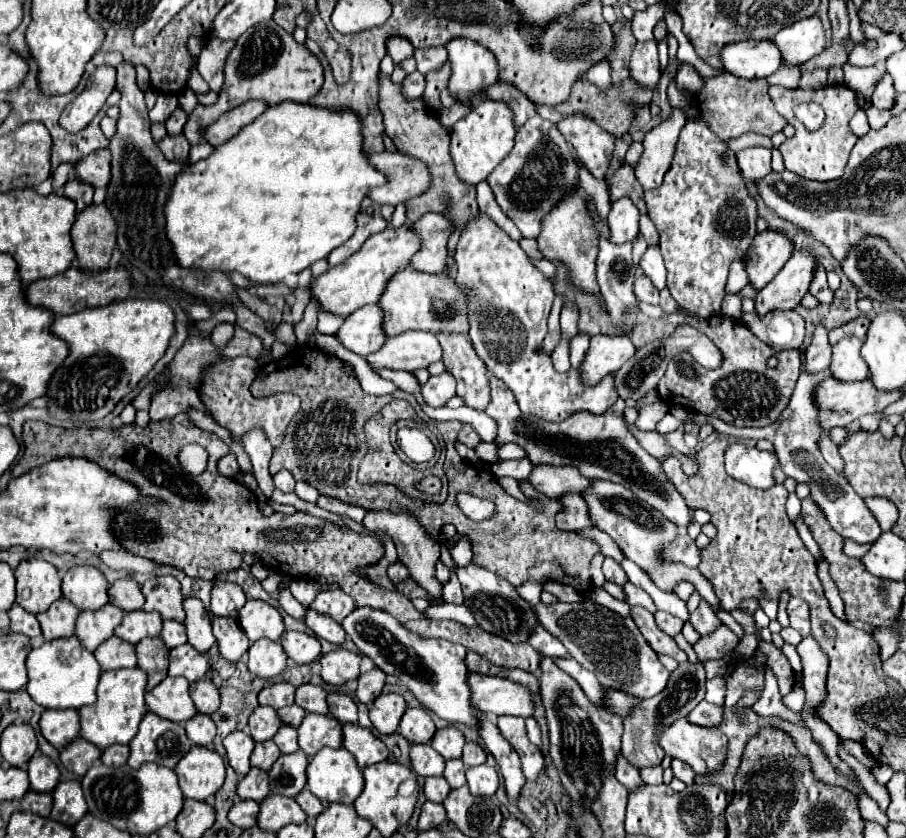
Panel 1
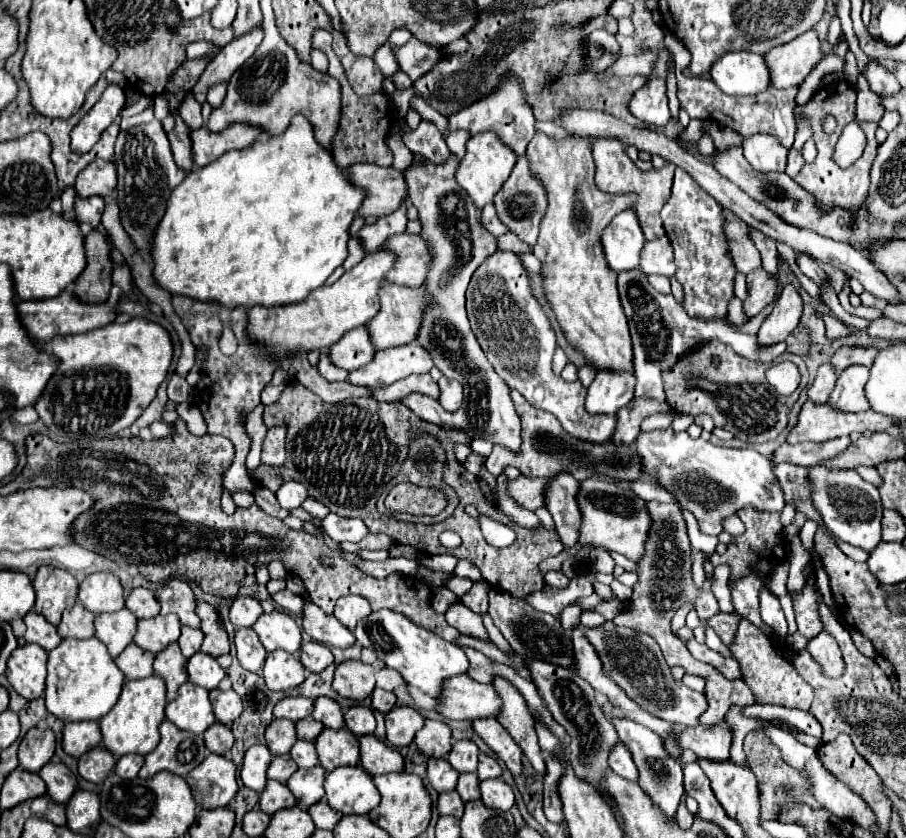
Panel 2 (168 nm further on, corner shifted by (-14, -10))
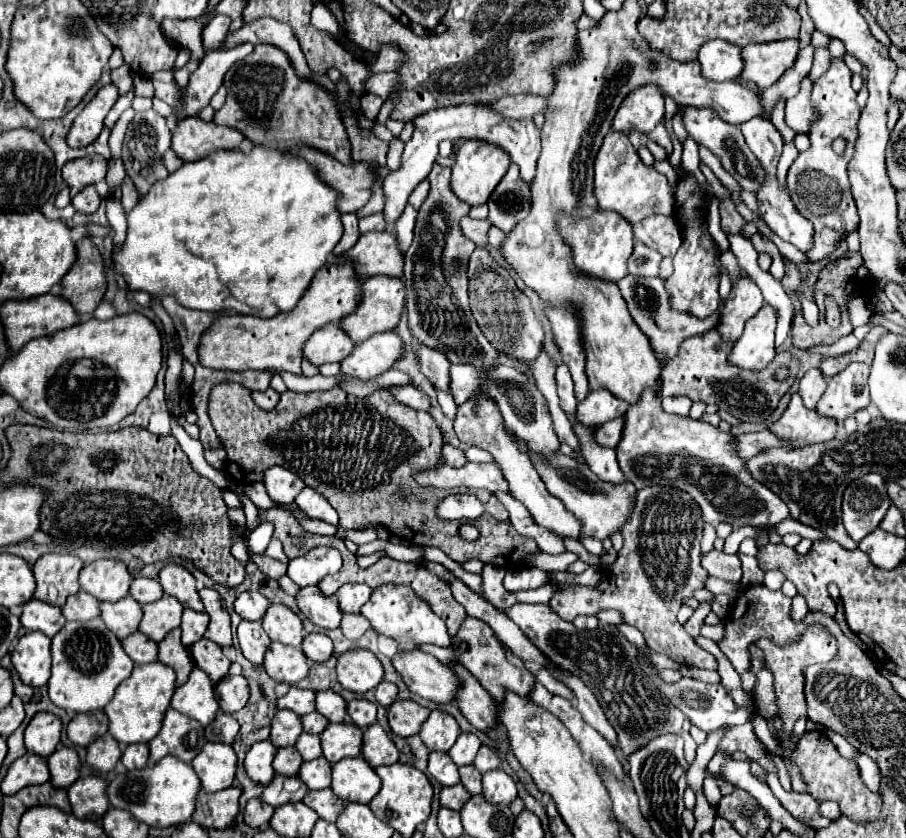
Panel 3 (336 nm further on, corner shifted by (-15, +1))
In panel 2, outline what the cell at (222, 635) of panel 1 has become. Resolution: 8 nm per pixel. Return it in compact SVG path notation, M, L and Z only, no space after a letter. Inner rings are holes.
M238 629L234 635L234 645L236 645L236 657L240 665L246 671L258 673L264 665L266 659L266 649L262 647L258 635L252 629Z

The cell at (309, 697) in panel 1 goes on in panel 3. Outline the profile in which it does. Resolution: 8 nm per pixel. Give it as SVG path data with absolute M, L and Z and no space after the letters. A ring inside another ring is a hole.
M323 690L317 694L317 712L323 714L331 722L345 720L345 706L347 706L345 700L333 690Z

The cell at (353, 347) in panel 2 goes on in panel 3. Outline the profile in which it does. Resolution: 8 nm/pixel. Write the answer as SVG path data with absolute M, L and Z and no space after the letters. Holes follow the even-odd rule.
M327 324L303 344L303 360L311 362L313 366L321 366L327 362L341 362L351 350L353 342L343 334L343 330L337 328L337 324Z

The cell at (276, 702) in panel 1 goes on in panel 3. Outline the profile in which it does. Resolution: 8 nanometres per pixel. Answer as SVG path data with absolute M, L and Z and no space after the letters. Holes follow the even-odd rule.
M291 686L289 692L277 700L277 708L293 710L299 716L311 714L315 710L315 692Z

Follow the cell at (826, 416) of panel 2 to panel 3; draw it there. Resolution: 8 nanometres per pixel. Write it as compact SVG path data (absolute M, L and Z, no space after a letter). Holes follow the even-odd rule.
M793 394L783 416L769 426L769 432L783 442L791 442L795 448L803 448L807 444L833 440L837 428L839 426L831 426L831 422L823 422L815 410L807 410L799 394Z

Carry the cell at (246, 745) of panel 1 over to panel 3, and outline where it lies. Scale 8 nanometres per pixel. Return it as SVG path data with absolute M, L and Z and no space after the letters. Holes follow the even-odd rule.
M269 740L257 742L247 752L245 770L247 770L247 774L249 774L249 778L253 782L269 784L275 778L275 770L273 770L273 758L275 758L275 754L277 754L277 748Z

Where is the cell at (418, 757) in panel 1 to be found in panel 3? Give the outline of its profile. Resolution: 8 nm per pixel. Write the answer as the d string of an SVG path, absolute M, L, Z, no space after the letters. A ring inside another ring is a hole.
M431 752L429 754L429 774L441 786L455 786L459 782L457 764L445 752Z

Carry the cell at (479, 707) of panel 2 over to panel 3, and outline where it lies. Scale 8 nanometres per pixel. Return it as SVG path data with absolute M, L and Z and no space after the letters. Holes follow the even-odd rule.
M409 650L397 652L391 662L413 694L439 704L453 702L459 682L455 672L447 664L441 664L435 656L421 650Z

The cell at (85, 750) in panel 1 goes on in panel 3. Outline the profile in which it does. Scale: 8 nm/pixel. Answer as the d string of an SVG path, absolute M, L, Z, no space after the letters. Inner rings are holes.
M107 732L101 738L97 738L89 748L87 748L87 764L93 766L99 772L109 772L115 768L115 764L121 758L121 748L115 742L115 738Z

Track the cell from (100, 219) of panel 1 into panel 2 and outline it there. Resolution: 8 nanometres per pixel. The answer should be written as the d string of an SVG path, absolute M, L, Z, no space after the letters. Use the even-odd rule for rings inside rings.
M92 229L86 239L86 269L76 279L74 293L86 303L106 301L112 287L112 259L110 259L110 239L106 233Z

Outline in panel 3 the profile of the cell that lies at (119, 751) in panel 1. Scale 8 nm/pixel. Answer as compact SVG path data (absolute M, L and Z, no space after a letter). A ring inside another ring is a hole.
M129 744L121 756L121 762L127 770L141 770L149 760L149 746L147 744Z

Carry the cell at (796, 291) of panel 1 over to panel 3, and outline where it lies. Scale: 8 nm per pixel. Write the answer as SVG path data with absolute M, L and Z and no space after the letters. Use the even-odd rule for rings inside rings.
M765 304L763 310L755 318L751 318L751 322L747 322L743 336L733 344L729 364L743 370L763 370L773 358L775 358L775 310L769 304Z

